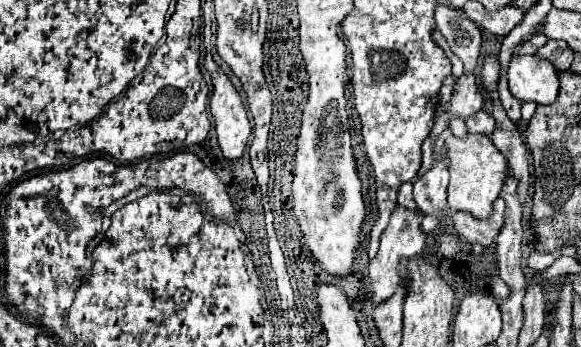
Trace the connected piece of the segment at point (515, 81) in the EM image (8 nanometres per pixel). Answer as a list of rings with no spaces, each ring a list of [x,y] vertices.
[[[526,54],[526,56],[514,56],[508,68],[508,84],[510,84],[510,92],[514,94],[514,98],[518,98],[520,102],[538,102],[538,104],[552,104],[558,96],[558,70],[556,66],[538,56],[538,54]]]

